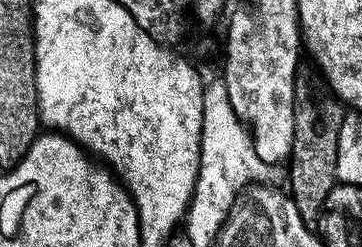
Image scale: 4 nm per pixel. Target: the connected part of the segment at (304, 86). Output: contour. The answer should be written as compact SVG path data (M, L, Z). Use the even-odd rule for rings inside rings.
M301 66L296 73L294 85L294 141L288 167L288 187L294 205L302 217L302 221L309 225L319 224L320 214L326 205L326 197L330 197L330 189L334 189L338 182L336 166L338 165L338 137L344 124L346 114L345 104L332 92L328 82L315 66Z

